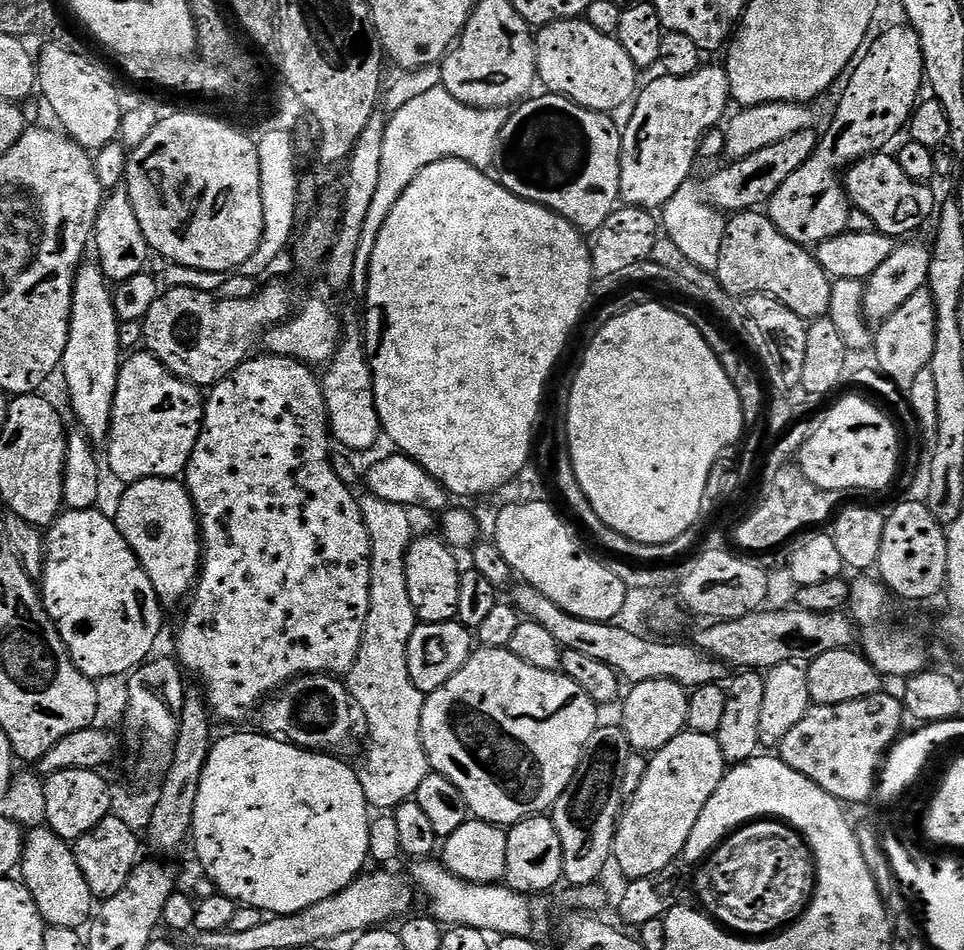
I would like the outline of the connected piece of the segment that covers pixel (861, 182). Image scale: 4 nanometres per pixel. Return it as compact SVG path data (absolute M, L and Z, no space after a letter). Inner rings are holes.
M892 154L862 158L847 169L843 181L844 187L848 189L851 207L863 210L868 217L874 218L876 231L893 238L911 237L908 236L911 232L918 231L928 219L933 219L938 208L938 199L931 192L931 187L909 178Z

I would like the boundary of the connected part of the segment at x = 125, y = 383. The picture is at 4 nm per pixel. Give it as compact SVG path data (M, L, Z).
M136 350L131 353L132 356L123 361L120 366L120 373L118 374L118 386L114 394L114 406L112 407L112 431L108 433L106 447L108 447L108 464L106 460L106 468L113 472L118 479L124 480L125 485L134 483L140 479L154 479L156 477L176 478L187 469L192 451L196 445L196 439L200 437L200 428L204 425L204 402L206 399L205 393L196 385L186 382L182 378L178 378L166 366L162 366L162 362L157 356L152 355L147 350Z

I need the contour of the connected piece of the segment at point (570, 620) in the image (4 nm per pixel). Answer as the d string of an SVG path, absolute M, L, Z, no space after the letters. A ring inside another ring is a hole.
M521 583L520 589L510 596L524 620L538 622L550 633L565 652L578 650L578 654L586 654L586 658L594 658L615 670L621 681L629 685L655 680L669 680L681 684L686 690L695 690L707 684L720 684L723 681L726 665L712 656L707 656L695 645L663 644L660 640L651 640L648 636L639 636L631 627L622 630L612 622L590 622L586 618L574 618L574 614L566 614L562 606L550 602L546 594L534 590L530 585Z

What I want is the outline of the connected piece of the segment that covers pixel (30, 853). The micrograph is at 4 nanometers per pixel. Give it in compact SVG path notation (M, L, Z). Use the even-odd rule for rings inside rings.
M47 826L33 827L24 841L24 858L22 861L22 882L30 890L34 902L38 906L40 916L45 925L66 926L77 930L83 929L94 915L94 897L90 886L86 886L86 878L76 861L73 845L58 834L54 834Z

